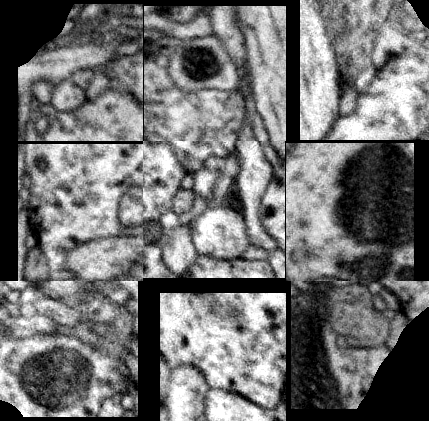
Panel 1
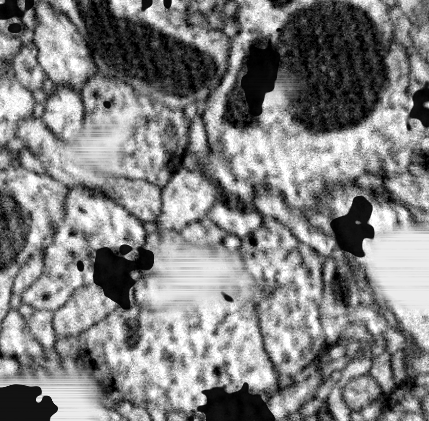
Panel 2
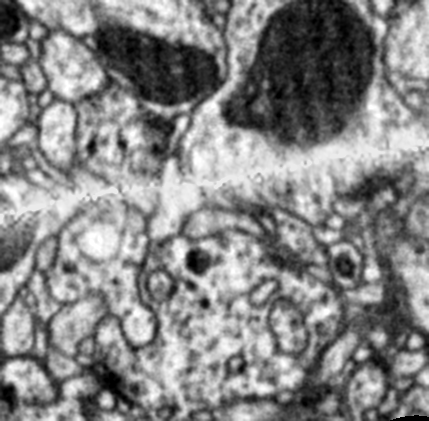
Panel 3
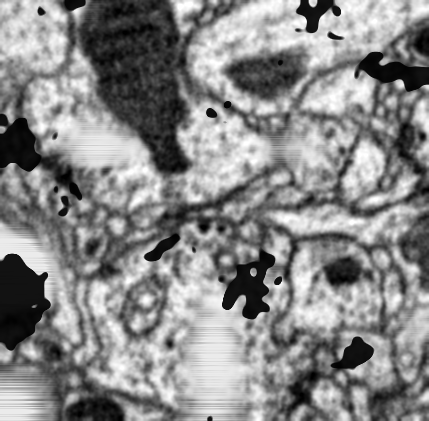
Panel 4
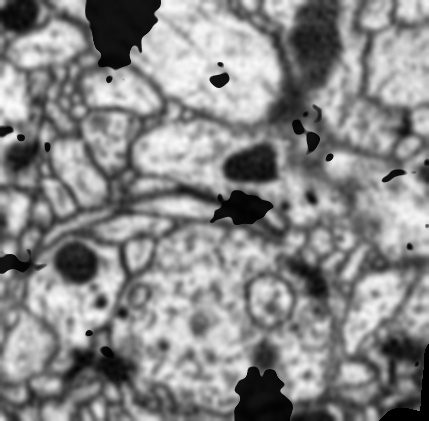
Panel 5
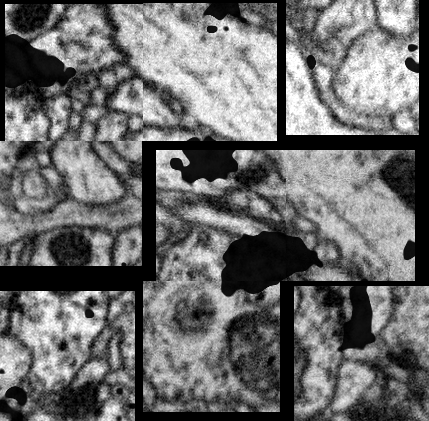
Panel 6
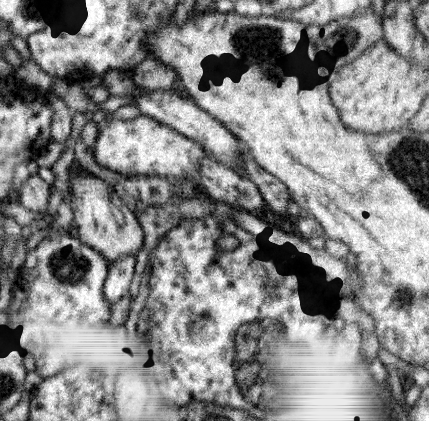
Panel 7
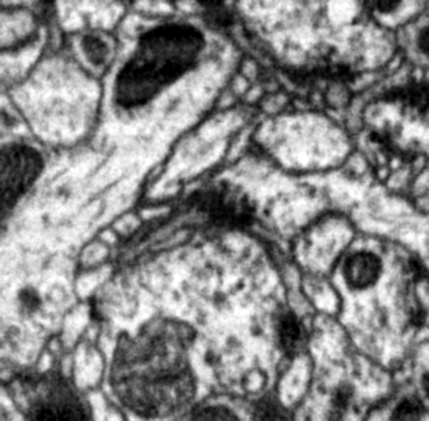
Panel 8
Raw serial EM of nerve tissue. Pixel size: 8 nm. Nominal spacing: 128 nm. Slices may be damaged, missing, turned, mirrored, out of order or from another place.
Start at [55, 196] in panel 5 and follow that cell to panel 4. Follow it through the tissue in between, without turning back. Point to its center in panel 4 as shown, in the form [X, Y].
[405, 185]

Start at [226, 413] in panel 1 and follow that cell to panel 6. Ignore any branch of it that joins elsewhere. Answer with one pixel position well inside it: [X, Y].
[88, 181]

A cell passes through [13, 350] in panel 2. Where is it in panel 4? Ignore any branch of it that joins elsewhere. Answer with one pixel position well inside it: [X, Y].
[423, 322]

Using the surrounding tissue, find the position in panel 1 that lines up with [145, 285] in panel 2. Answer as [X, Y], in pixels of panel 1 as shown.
[131, 228]

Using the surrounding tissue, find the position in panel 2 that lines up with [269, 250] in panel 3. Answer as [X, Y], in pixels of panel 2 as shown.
[261, 252]

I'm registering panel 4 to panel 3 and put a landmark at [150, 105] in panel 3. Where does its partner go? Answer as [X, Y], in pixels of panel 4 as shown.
[282, 110]

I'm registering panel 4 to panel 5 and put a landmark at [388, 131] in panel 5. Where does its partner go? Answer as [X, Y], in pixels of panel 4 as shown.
[50, 111]

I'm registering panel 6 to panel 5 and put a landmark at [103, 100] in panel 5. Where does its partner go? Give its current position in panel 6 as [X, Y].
[107, 104]

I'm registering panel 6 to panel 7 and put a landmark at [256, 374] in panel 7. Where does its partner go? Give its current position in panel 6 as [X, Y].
[249, 365]

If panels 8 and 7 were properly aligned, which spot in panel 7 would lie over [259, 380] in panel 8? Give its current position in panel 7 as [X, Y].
[169, 380]

